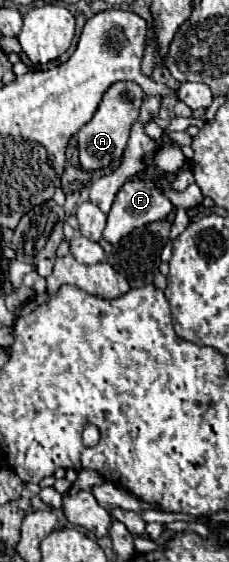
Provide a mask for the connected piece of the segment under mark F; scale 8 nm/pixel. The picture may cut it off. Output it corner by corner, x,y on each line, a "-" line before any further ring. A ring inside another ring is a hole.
133,178
133,180
127,180
121,190
117,192
115,196
115,202
107,214
107,226
103,230
103,238
109,242
109,244
117,244
121,240
121,236
129,234
133,228
137,226
145,226
149,222
155,222
155,220
163,220
167,218
167,214
173,210
173,204
171,200
163,194
163,190
157,186
155,180
141,180
141,178

